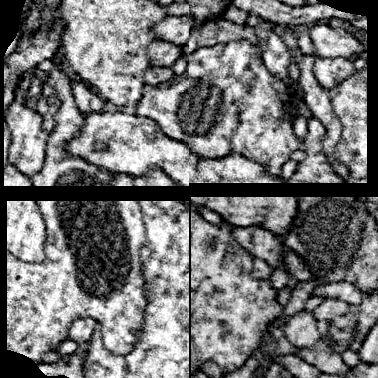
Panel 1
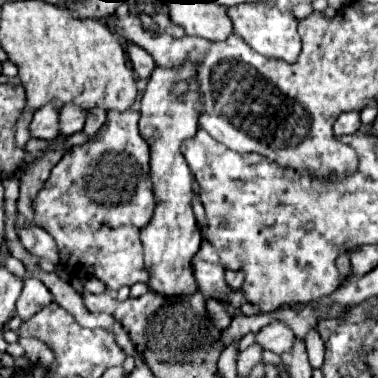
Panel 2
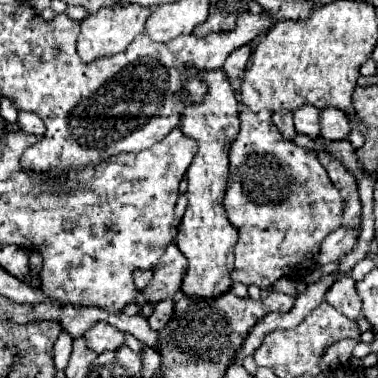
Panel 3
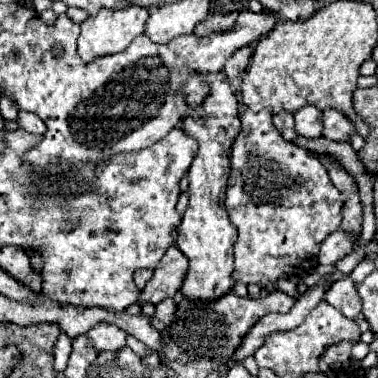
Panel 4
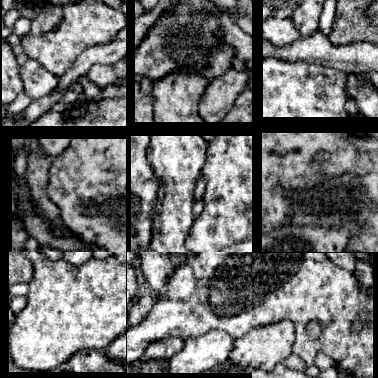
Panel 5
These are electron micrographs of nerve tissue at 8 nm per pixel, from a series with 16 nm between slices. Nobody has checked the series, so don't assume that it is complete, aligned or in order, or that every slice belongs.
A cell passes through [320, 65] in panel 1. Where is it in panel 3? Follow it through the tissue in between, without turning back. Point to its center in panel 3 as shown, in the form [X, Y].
[343, 296]

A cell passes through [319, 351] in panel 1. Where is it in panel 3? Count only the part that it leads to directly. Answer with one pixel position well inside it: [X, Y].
[78, 371]

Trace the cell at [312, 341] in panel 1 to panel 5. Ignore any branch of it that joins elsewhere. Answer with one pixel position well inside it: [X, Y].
[282, 30]

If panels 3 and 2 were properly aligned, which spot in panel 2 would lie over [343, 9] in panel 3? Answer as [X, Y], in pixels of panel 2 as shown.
[34, 9]

